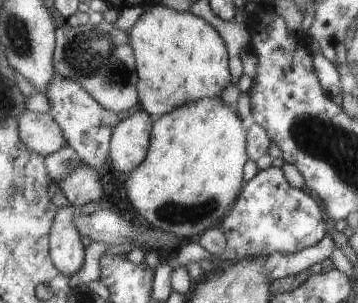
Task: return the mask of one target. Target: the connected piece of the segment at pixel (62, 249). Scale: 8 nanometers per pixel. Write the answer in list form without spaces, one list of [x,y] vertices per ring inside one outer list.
[[[75,205],[58,208],[50,229],[49,247],[52,261],[58,271],[68,277],[72,277],[84,265],[86,257],[82,236],[72,221],[77,210]]]

